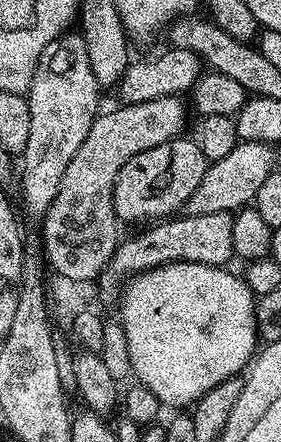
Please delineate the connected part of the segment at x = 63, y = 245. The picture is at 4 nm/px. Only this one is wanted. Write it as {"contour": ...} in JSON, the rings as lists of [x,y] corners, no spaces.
{"contour":[[[170,97],[129,102],[120,104],[109,114],[100,112],[96,115],[86,140],[78,145],[78,152],[74,153],[63,173],[58,194],[42,217],[42,254],[52,274],[61,274],[77,284],[84,284],[95,283],[104,273],[122,241],[121,223],[112,203],[118,172],[122,172],[122,164],[126,164],[130,156],[138,156],[138,152],[146,152],[146,148],[158,148],[158,144],[166,144],[185,133],[184,121],[190,110],[180,101],[179,97]]]}

